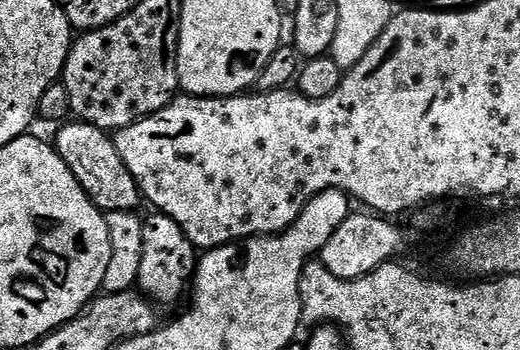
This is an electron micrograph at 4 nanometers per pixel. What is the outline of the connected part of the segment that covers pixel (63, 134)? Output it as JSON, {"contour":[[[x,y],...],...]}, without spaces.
{"contour":[[[81,121],[63,122],[57,131],[58,156],[64,161],[64,165],[68,165],[68,169],[72,169],[84,193],[88,193],[90,200],[103,213],[134,213],[139,210],[138,206],[143,206],[142,189],[132,177],[128,165],[124,163],[124,157],[118,152],[111,132]]]}

